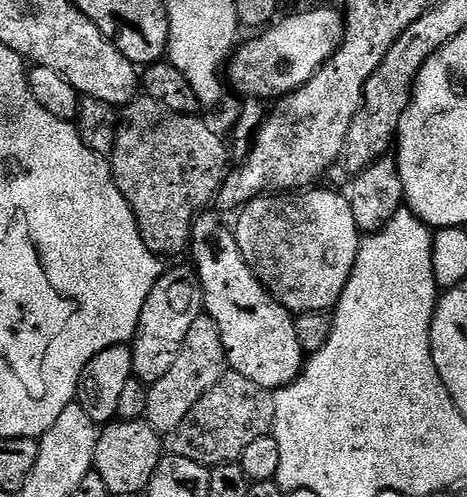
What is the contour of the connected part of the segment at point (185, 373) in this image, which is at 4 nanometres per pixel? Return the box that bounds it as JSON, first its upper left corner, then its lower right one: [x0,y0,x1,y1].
[143,315,226,433]

